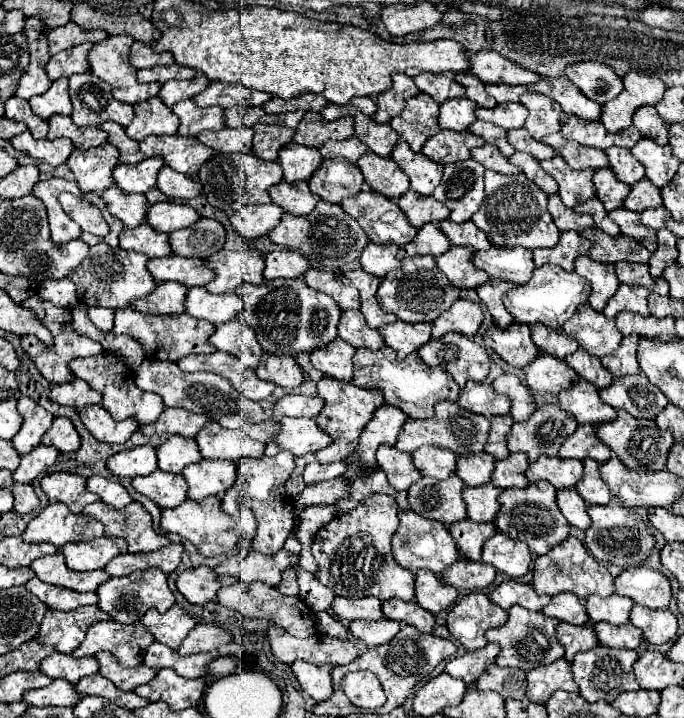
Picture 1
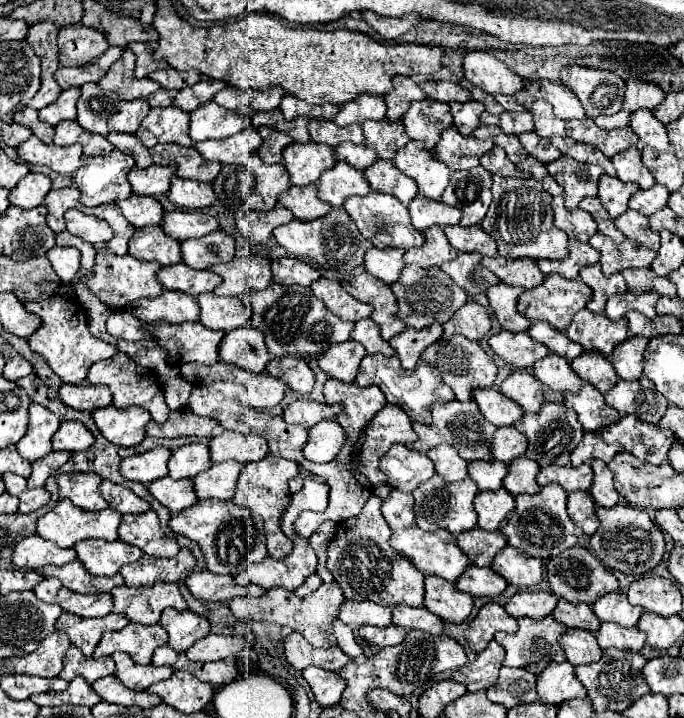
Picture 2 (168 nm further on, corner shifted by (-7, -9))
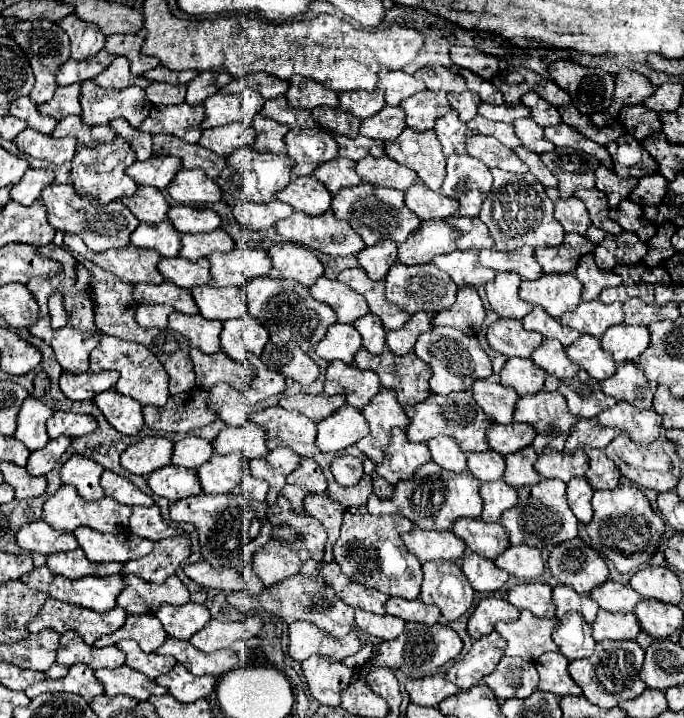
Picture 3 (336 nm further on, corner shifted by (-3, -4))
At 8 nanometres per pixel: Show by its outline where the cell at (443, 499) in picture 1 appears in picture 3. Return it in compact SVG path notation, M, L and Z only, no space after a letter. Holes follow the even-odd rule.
M429 461L419 471L415 471L413 479L399 481L397 489L393 489L391 497L371 495L367 501L367 511L371 515L403 515L411 519L421 529L447 531L453 527L459 517L479 517L481 515L481 497L479 497L479 481L471 475L471 471L451 473Z

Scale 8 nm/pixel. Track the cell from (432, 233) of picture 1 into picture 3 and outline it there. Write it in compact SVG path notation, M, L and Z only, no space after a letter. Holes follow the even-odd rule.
M425 221L421 227L399 245L399 263L421 265L431 263L435 255L451 253L455 245L457 231L445 221Z

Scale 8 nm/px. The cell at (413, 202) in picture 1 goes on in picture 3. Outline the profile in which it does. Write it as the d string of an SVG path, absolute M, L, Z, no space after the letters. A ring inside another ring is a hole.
M415 183L405 191L407 209L413 211L421 221L429 219L447 219L457 213L457 201L445 197L437 191L431 191L423 183Z

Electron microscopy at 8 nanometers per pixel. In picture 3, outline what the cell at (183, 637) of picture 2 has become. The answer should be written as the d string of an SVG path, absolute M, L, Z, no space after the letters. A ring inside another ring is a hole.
M187 603L187 605L161 605L157 611L157 619L163 623L163 629L169 637L189 639L211 619L205 605Z

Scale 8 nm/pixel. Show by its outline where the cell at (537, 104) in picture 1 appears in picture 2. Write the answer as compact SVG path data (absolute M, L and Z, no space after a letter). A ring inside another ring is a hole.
M537 100L531 106L535 132L543 138L551 136L565 136L565 122L553 114L553 108L547 100Z

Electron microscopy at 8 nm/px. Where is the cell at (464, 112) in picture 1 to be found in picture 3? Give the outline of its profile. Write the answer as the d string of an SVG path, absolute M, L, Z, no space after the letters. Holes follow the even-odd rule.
M463 91L463 93L449 93L447 95L451 107L459 113L459 119L463 119L463 123L467 123L469 119L473 119L477 115L477 107L481 103L479 95L471 93L471 91Z

